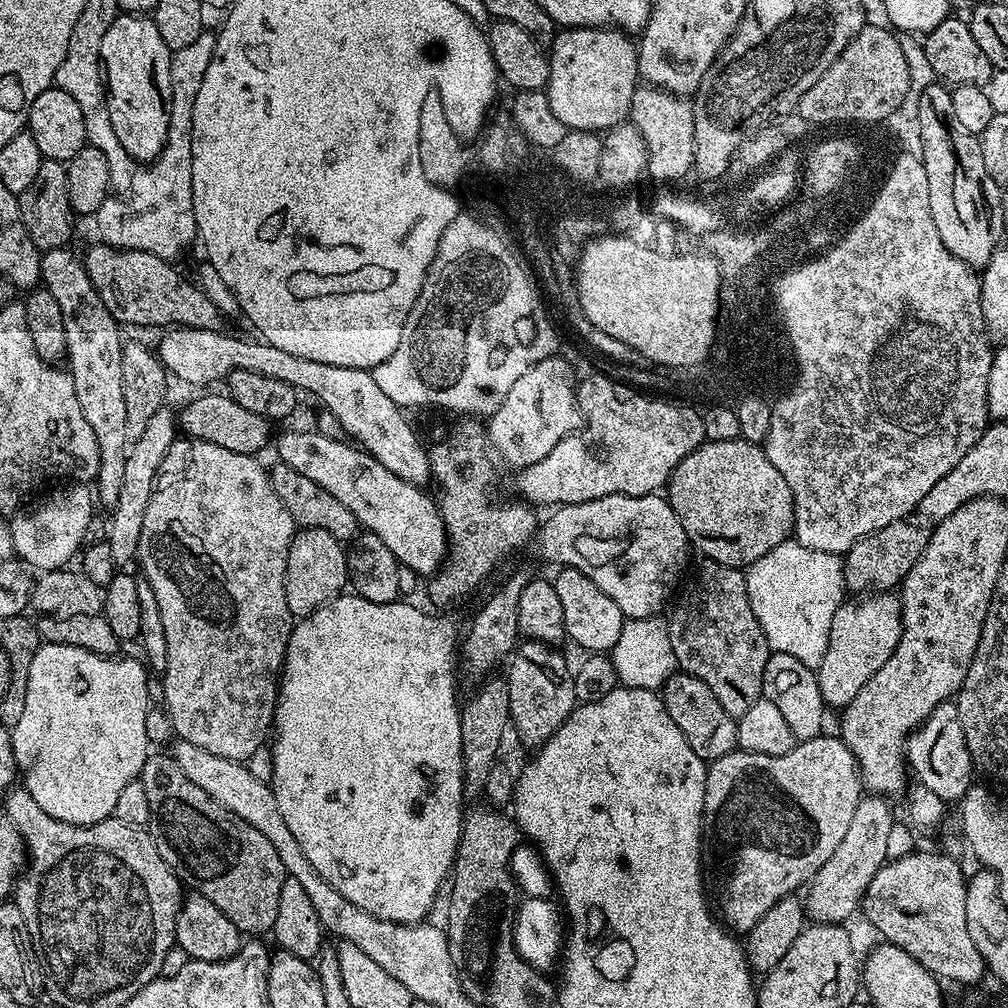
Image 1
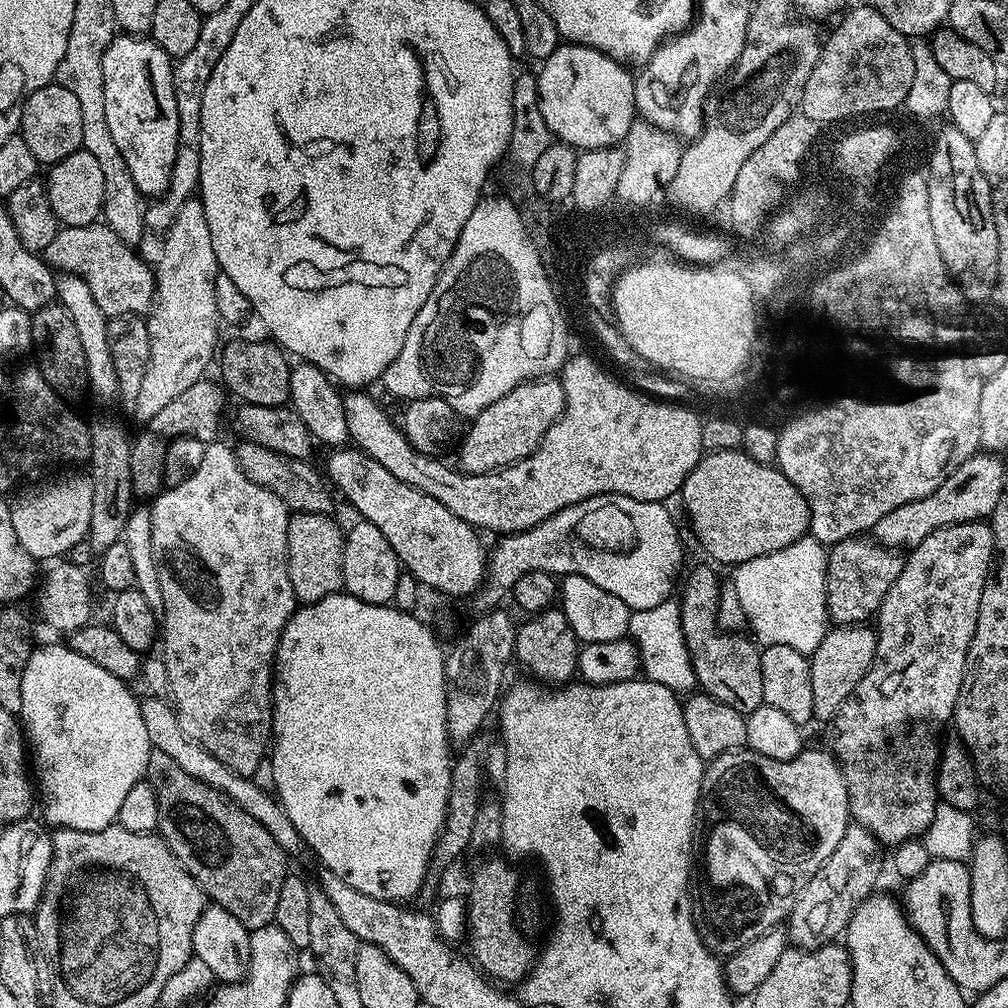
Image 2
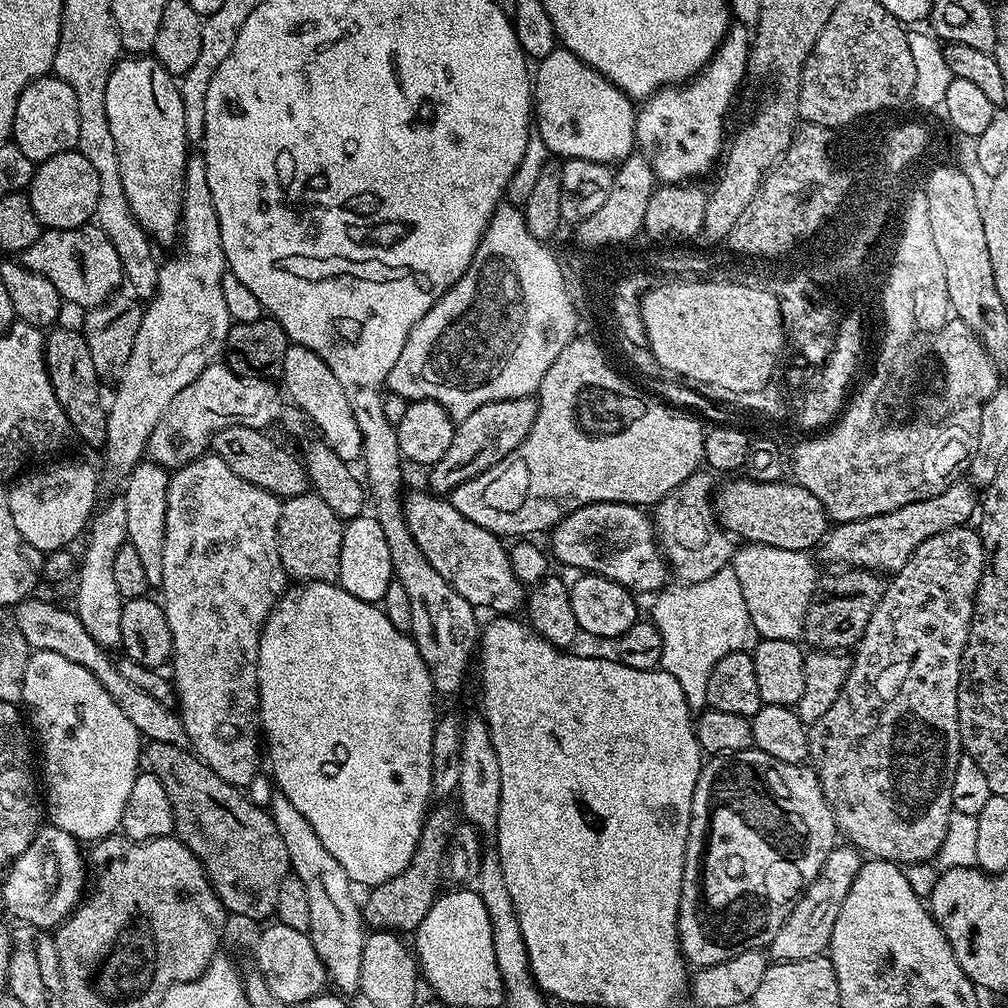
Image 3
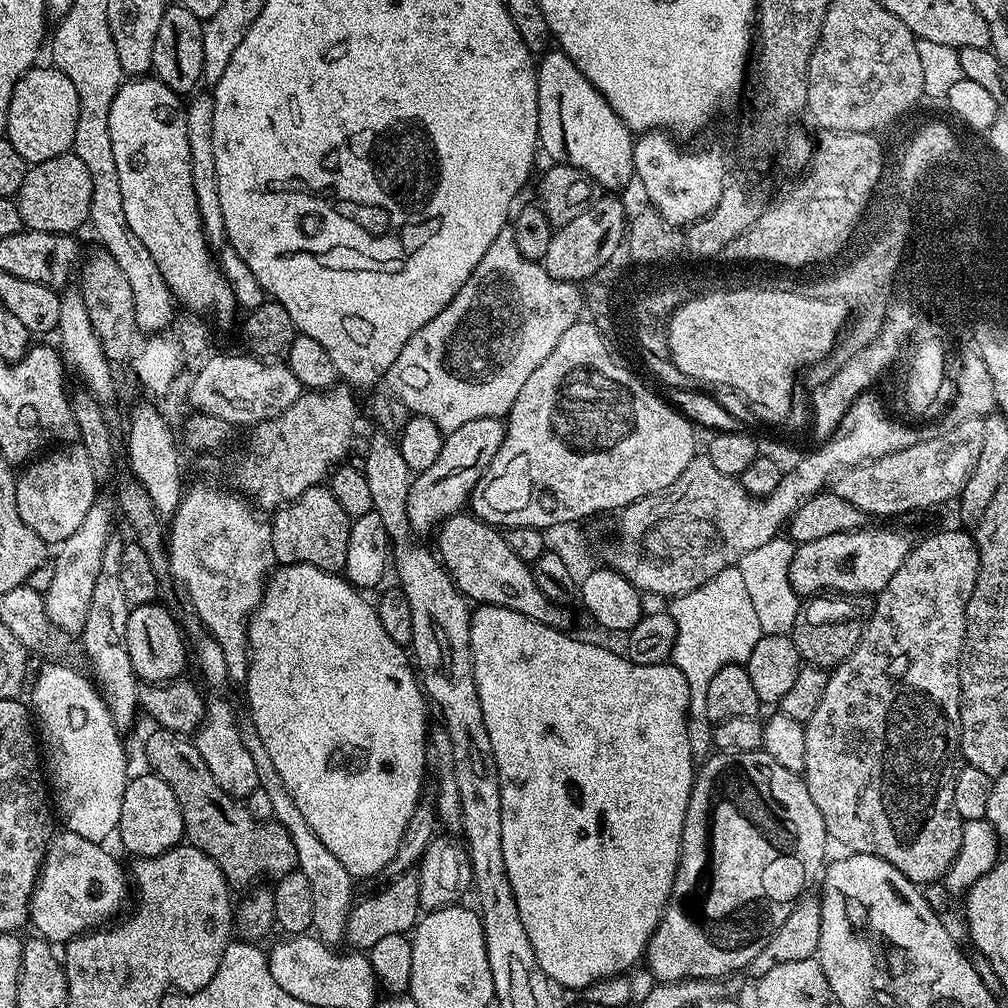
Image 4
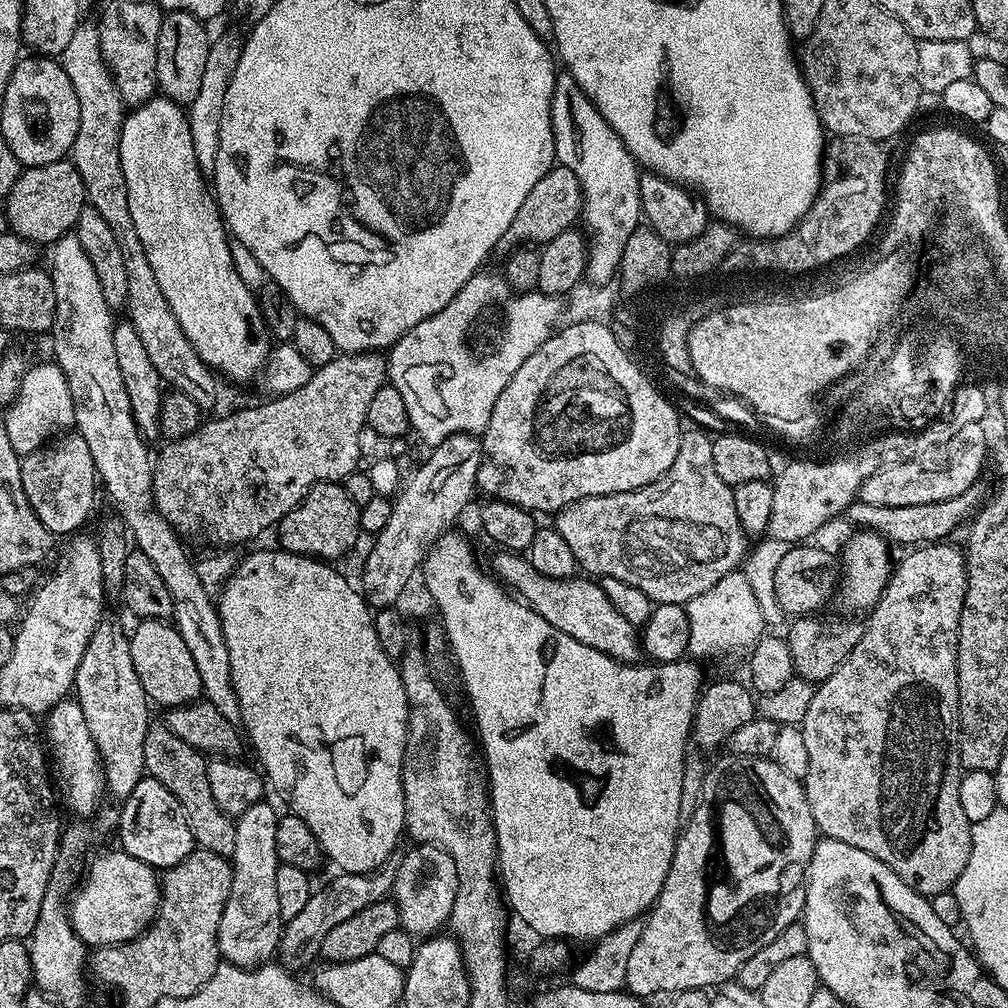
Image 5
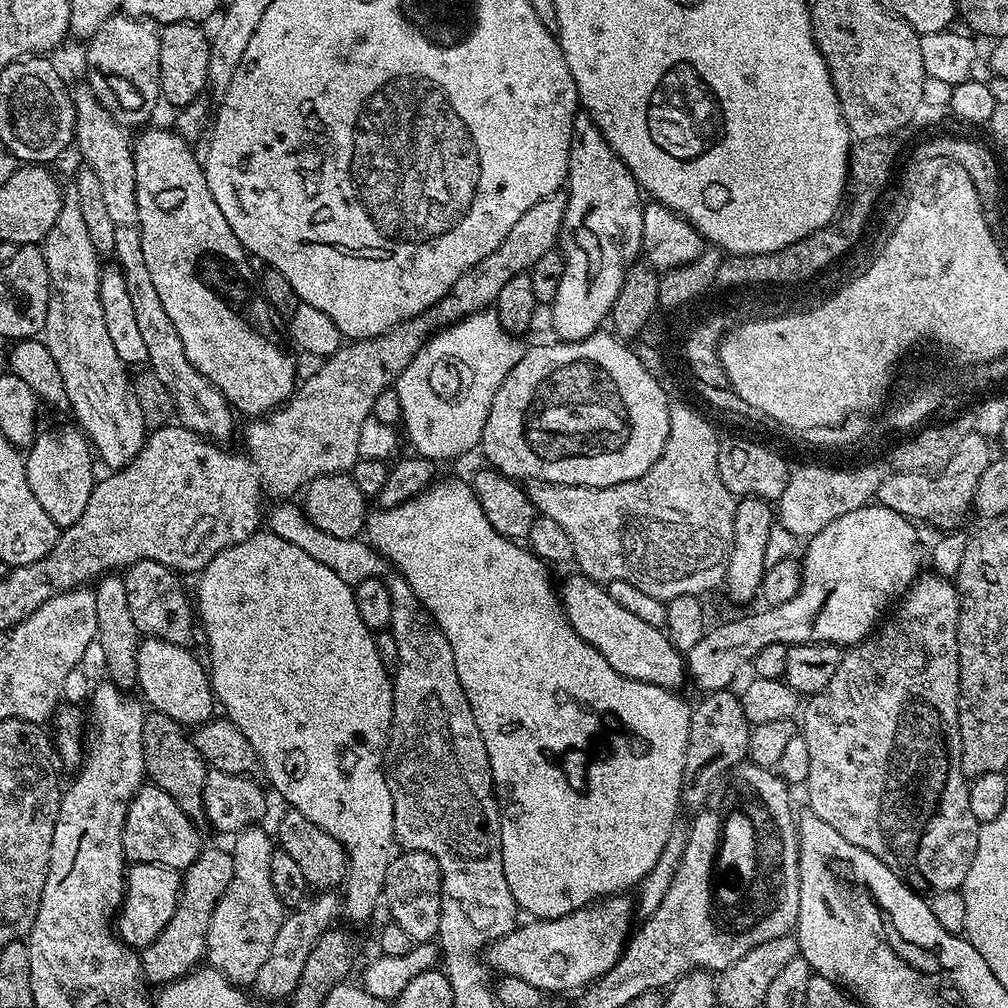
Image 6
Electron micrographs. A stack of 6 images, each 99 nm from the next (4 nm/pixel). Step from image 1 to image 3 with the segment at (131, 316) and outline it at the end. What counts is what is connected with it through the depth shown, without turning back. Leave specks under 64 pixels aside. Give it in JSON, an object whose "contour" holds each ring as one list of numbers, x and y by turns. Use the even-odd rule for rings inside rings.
{"contour":[[92,222,84,224,81,228,50,228,41,231,38,242,33,242,26,251,19,253,18,260,28,270,48,278,65,303,72,302,82,310,96,308,104,303,115,293,114,288,125,283,122,262,119,261,118,250,114,250,114,242,110,242,110,238,106,238,101,228]]}

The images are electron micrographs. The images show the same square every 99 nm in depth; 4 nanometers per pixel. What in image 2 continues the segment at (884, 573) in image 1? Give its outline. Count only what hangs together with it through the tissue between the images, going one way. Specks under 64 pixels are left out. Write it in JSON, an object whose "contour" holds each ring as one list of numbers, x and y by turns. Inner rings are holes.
{"contour":[[869,538,843,540,828,548,828,618,833,625,864,624,871,621,886,598,886,590,894,586,898,574,902,574,905,557,897,549]]}

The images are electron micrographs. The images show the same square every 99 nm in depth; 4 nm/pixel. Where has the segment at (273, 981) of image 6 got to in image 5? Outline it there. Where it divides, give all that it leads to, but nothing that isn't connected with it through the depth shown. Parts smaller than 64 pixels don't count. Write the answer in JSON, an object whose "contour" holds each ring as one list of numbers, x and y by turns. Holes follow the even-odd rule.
{"contour":[[389,858,373,872,340,872,325,888,317,887,305,908,283,925,278,949,279,963,289,970,297,970,296,968,304,967,312,959,317,959,320,956,322,938,326,938,326,934,330,934,330,930,334,930,338,922,346,922,346,918,358,914,358,910,374,906,374,902,385,899,391,893,399,865,399,859]]}

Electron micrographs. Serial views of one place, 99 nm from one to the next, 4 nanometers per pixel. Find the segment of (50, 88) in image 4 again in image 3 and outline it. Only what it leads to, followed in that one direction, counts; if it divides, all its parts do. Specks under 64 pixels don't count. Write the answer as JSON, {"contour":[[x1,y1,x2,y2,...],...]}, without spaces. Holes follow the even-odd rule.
{"contour":[[49,74,36,77,24,88,15,107,12,140,33,163,54,154,73,151,78,138,78,100,66,82]]}

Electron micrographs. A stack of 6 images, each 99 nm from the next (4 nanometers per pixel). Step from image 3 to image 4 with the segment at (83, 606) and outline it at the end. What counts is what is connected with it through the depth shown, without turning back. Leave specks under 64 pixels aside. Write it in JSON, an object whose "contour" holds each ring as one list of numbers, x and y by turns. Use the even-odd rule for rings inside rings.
{"contour":[[116,534,109,535,106,550,102,550,102,570,94,581,94,590,90,597,90,610,86,613,86,626,78,634,78,640,84,643,84,652,88,655,88,664,92,667,91,679,100,691,116,727,127,730,138,717,136,703,137,678,134,666,130,666,130,650,126,650,126,618,130,605,126,602,126,593,122,590,122,550,125,541]]}

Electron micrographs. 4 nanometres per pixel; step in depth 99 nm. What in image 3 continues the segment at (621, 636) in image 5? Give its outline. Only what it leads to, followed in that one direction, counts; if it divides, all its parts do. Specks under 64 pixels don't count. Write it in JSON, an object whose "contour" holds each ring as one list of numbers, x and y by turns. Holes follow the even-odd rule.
{"contour":[[423,491,412,492,409,496,407,493,404,517,406,526,410,528,414,542,418,542,418,550,422,550,426,562,430,562,430,566,434,566,434,570,438,570,438,574,442,574,442,578,446,578,446,582,450,582,450,586,454,586,454,590,458,590,458,594,462,594,462,598,466,598,466,602,470,602,473,608,493,608,496,611,493,613,496,614,519,613,516,611,519,608,521,611,526,604,526,588,518,578,514,578,514,570,510,570,508,548,500,545,503,544,501,537,478,526,478,522,470,522,470,518,462,518,462,514,458,514,458,510,454,510,454,506,447,499,431,491]]}

